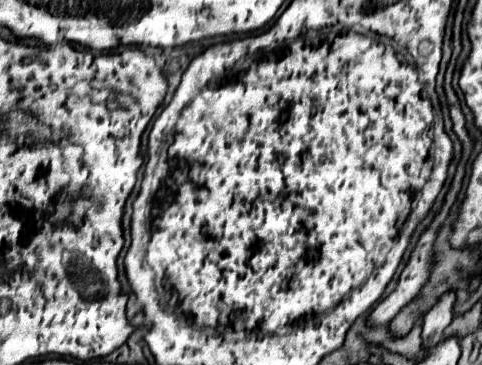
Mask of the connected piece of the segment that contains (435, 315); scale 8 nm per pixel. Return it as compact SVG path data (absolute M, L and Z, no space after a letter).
M447 290L445 294L439 296L435 306L425 314L423 334L421 334L423 336L423 348L429 348L441 340L443 330L449 326L449 322L453 318L455 302L457 302L455 290Z

